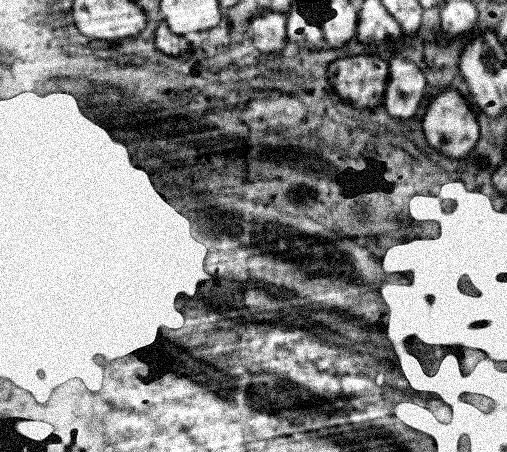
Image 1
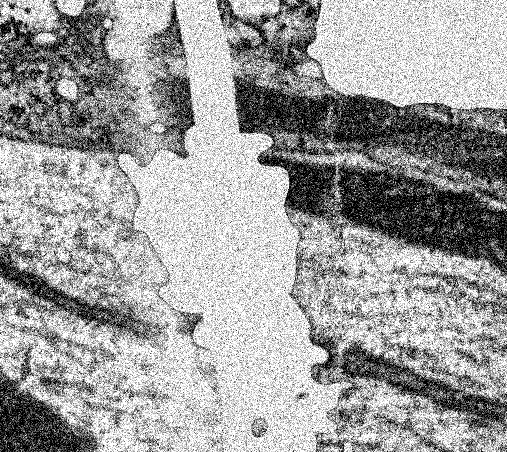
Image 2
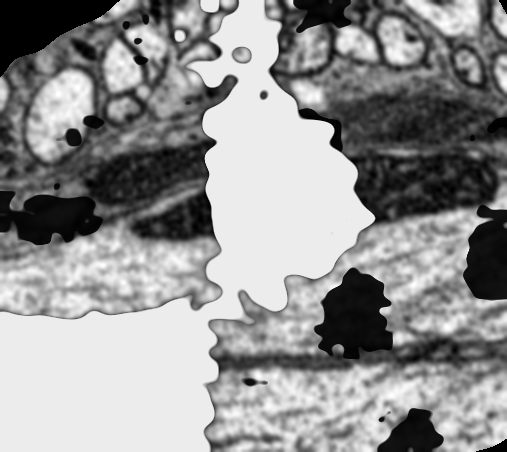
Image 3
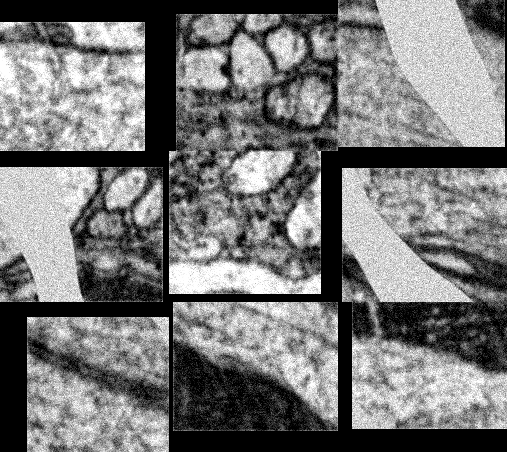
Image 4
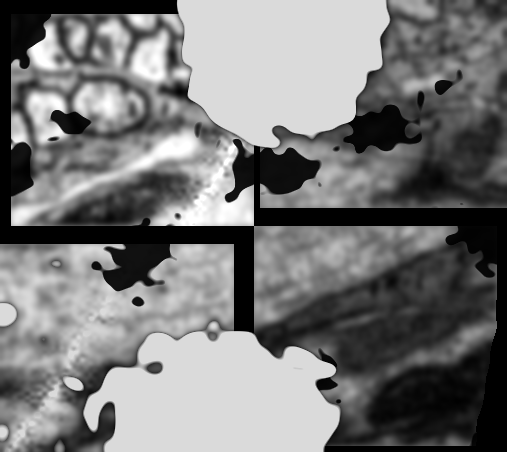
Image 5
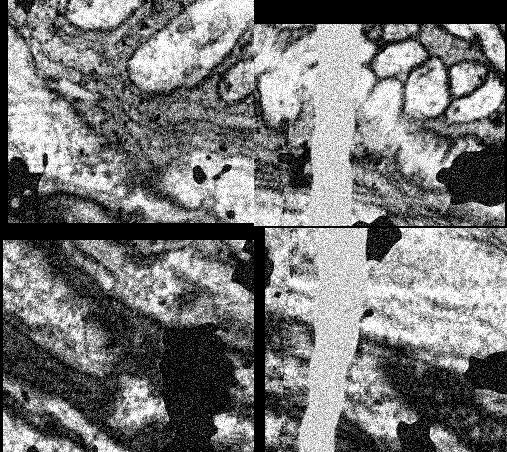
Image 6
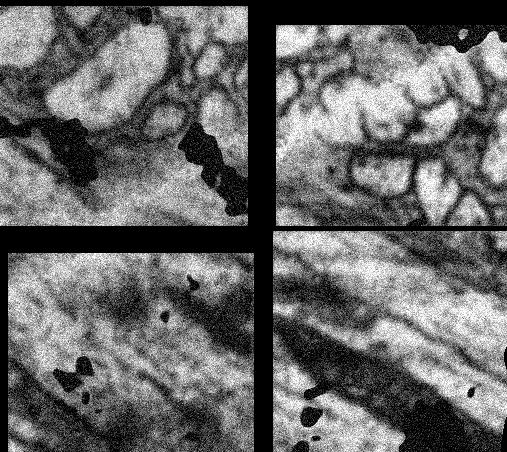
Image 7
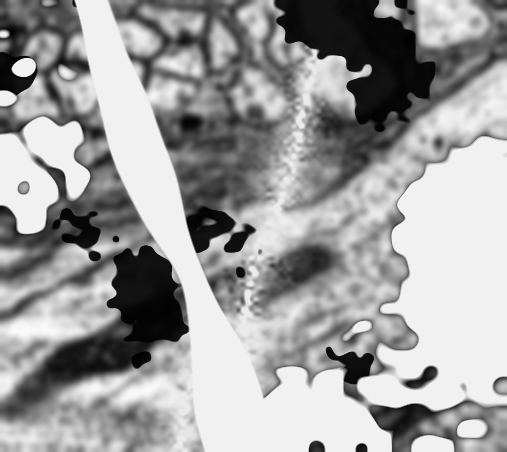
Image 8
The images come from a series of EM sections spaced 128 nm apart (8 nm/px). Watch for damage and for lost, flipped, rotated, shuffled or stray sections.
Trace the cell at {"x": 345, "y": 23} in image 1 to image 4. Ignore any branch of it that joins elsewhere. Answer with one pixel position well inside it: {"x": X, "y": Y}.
{"x": 287, "y": 44}

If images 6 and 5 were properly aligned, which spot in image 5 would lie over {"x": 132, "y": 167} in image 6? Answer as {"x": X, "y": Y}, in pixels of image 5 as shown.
{"x": 365, "y": 173}

